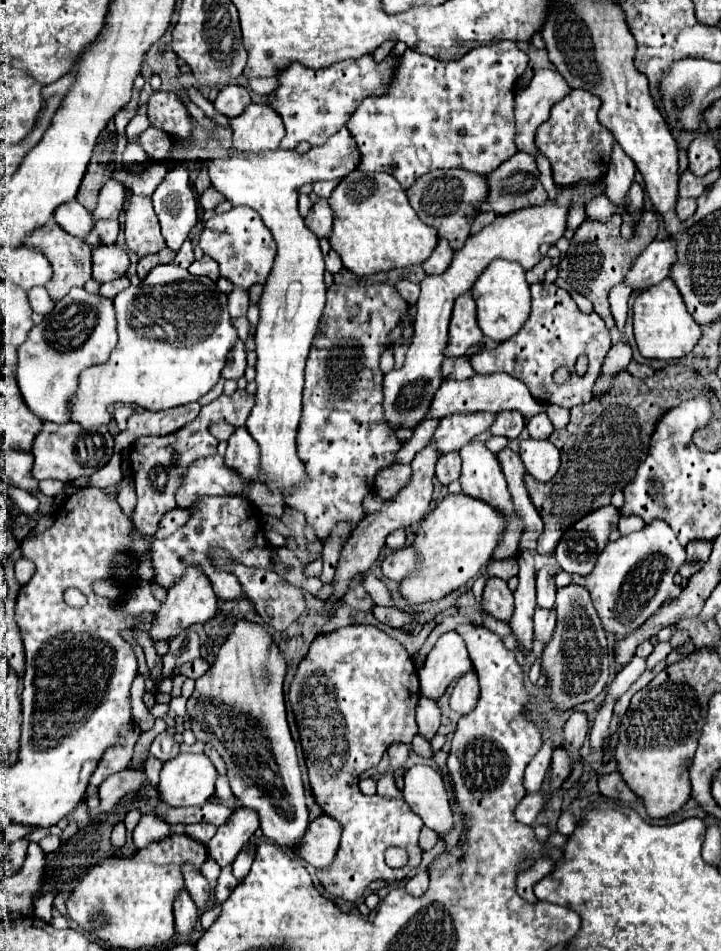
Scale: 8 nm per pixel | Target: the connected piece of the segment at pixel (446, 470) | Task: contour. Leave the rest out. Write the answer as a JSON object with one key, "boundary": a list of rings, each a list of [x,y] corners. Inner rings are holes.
{"boundary":[[[449,452],[449,454],[445,454],[445,456],[441,456],[437,460],[435,476],[437,476],[437,480],[443,486],[447,486],[453,480],[457,480],[459,474],[461,474],[461,458],[459,458],[459,452]]]}

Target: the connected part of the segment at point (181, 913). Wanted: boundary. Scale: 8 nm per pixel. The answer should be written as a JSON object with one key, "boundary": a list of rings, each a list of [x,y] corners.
{"boundary":[[[181,888],[181,892],[175,898],[173,904],[173,912],[175,912],[175,928],[179,934],[189,934],[195,928],[195,922],[199,920],[199,912],[197,906],[193,902],[193,898],[189,896],[189,892],[185,888]]]}

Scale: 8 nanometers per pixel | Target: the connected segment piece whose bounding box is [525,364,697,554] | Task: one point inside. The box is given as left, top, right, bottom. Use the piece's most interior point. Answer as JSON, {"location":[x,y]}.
{"location":[601,448]}

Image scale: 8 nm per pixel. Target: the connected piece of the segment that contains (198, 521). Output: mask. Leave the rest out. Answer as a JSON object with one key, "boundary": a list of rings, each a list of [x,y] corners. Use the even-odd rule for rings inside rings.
{"boundary":[[[205,496],[205,498],[199,498],[191,508],[193,508],[193,512],[183,528],[179,528],[169,538],[151,542],[149,556],[151,556],[151,568],[153,568],[153,584],[159,584],[161,588],[169,590],[173,584],[177,584],[181,580],[181,576],[185,574],[185,570],[189,566],[197,566],[209,578],[213,592],[217,596],[217,608],[219,608],[217,618],[225,620],[225,616],[219,616],[219,614],[223,614],[221,606],[229,600],[239,598],[243,594],[243,590],[237,588],[237,578],[233,578],[225,570],[217,570],[211,566],[209,558],[207,558],[209,546],[217,544],[217,546],[225,548],[237,562],[241,562],[245,566],[267,568],[267,570],[273,570],[275,546],[271,546],[265,540],[263,526],[259,526],[263,522],[261,512],[255,508],[255,504],[249,498],[241,498],[241,496],[211,498],[211,496]]]}

